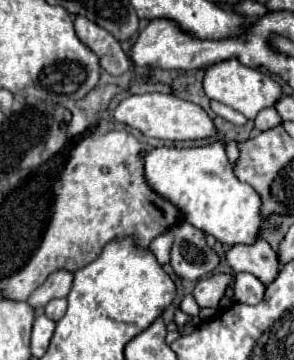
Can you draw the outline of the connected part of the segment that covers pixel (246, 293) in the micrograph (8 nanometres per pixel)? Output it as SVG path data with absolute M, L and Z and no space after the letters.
M241 272L241 274L235 276L233 294L235 294L235 302L241 302L241 304L257 304L257 302L263 300L265 284L259 278L255 278L253 274Z

